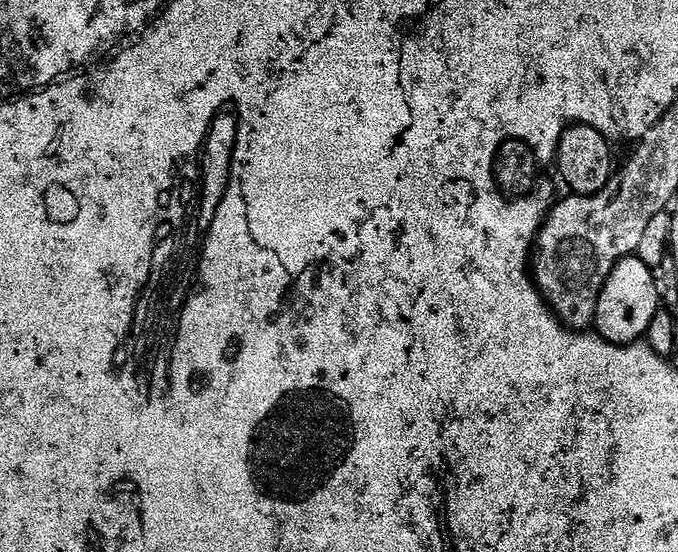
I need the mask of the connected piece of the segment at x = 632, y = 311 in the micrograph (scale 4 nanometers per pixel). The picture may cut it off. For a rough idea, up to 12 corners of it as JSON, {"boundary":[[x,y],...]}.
{"boundary":[[639,255],[610,270],[595,331],[609,344],[647,337],[662,306]]}

